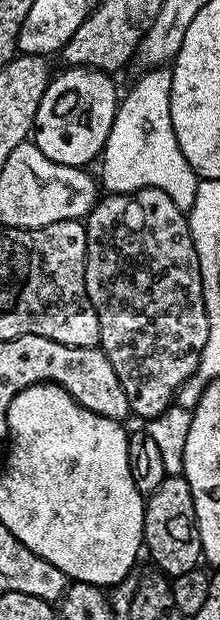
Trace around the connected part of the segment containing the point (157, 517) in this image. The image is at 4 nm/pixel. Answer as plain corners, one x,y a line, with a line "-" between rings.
167,476
158,491
147,494
144,502
144,543
146,553
152,556
155,568
169,578
186,575
186,571
201,564
200,540
198,539
198,519
194,515
194,495
190,495
190,483
181,476

